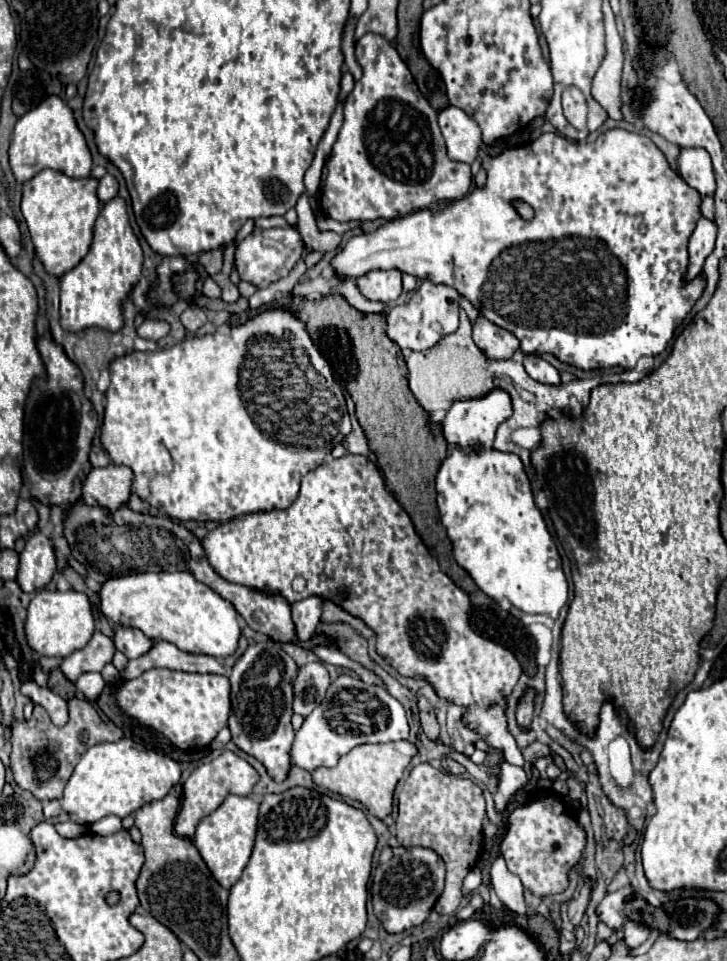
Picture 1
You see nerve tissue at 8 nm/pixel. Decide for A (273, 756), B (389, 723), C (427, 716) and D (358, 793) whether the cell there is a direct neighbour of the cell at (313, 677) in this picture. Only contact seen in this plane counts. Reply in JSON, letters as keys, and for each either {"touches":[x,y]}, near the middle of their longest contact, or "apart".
{"A":{"touches":[293,691]},"B":{"touches":[320,702]},"C":"apart","D":"apart"}

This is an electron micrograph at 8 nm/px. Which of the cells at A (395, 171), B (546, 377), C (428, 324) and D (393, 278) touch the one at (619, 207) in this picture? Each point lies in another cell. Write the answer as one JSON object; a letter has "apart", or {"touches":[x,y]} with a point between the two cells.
{"A":{"touches":[408,214]},"B":{"touches":[531,352]},"C":{"touches":[442,284]},"D":{"touches":[380,269]}}

